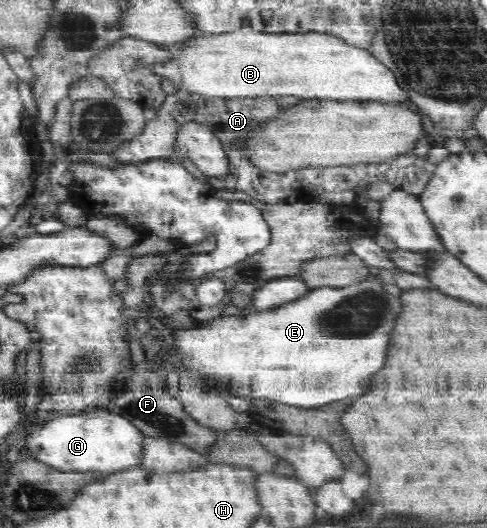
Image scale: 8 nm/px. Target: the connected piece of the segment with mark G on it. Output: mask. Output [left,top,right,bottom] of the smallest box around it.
[22,410,147,473]

